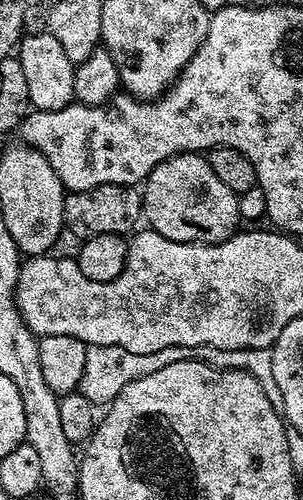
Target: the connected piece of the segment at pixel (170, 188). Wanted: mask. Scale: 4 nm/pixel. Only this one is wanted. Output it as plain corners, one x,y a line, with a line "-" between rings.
178,152
151,170
148,180
143,184
143,216
150,220
152,231
163,238
184,244
221,244
238,231
239,214
238,193
232,192
211,170
208,159
196,152

